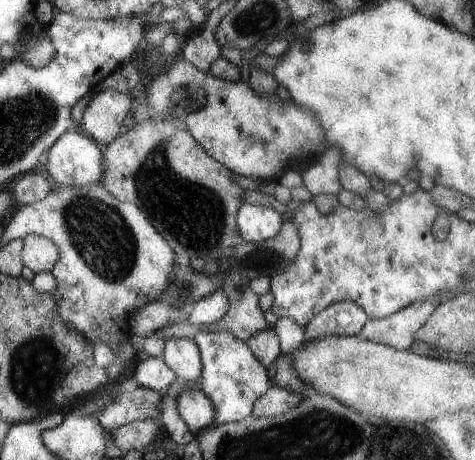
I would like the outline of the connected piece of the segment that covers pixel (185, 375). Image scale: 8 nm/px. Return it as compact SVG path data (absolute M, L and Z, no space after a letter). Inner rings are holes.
M166 338L162 361L181 380L201 379L202 362L198 346L188 338Z

